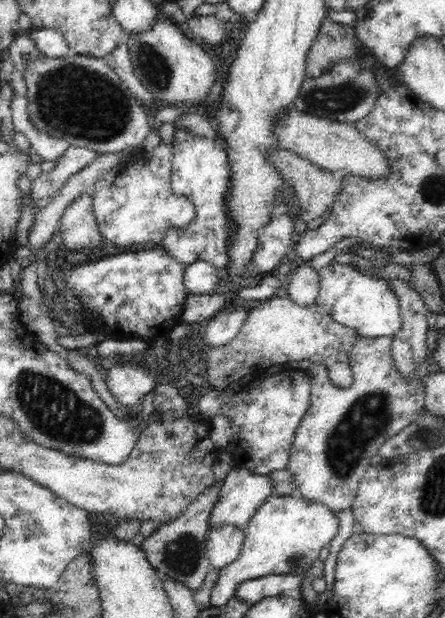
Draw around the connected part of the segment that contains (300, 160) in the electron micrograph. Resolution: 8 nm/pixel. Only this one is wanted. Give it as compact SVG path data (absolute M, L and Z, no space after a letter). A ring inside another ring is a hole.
M281 148L277 151L271 151L267 155L269 164L275 167L279 176L285 180L287 186L291 186L298 193L299 216L303 221L309 223L320 216L323 216L328 210L332 210L339 192L342 190L342 177L329 171L320 169L317 165L305 160L304 157L296 155L293 151Z

